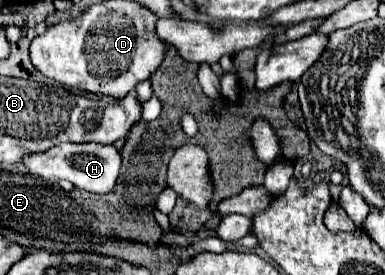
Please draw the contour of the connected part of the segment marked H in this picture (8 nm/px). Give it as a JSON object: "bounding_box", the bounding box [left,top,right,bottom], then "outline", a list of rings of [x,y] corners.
{"bounding_box":[20,144,120,194],"outline":[[[56,144],[52,150],[26,154],[20,164],[34,176],[42,176],[48,182],[58,180],[70,180],[76,188],[104,194],[114,188],[114,182],[118,178],[120,170],[120,152],[114,146],[102,146],[102,144]]]}

